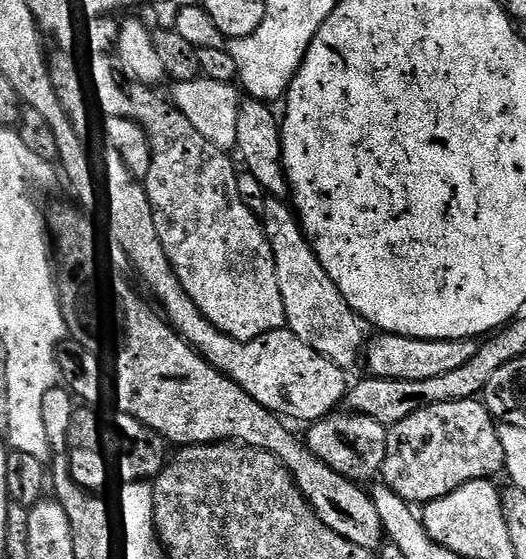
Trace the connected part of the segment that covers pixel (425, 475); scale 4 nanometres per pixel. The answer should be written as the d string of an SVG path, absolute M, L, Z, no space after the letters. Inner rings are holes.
M467 398L434 404L430 408L422 408L422 412L414 412L414 416L406 416L406 420L394 424L388 431L382 482L407 502L427 504L462 488L462 484L479 478L492 480L497 477L495 474L504 473L504 453L498 422L483 401Z

